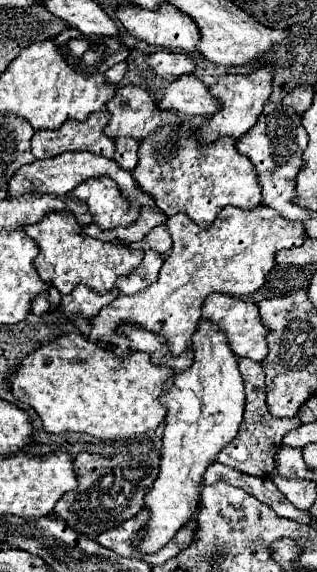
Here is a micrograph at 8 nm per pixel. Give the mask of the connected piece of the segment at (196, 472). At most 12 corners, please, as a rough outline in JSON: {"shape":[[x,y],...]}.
{"shape":[[211,320],[163,388],[161,472],[139,550],[195,516],[207,466],[237,436],[237,356]]}

